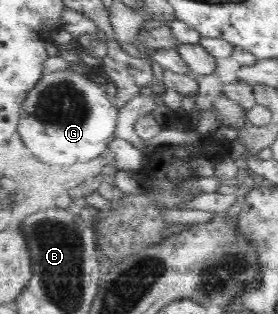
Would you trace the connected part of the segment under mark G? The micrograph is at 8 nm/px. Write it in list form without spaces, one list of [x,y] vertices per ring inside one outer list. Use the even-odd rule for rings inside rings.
[[[62,66],[58,71],[44,73],[38,83],[27,93],[20,112],[17,132],[22,141],[32,153],[48,165],[72,165],[73,163],[88,162],[101,153],[108,151],[108,143],[115,138],[117,115],[119,111],[109,101],[109,96],[103,90],[101,83],[73,70]]]

